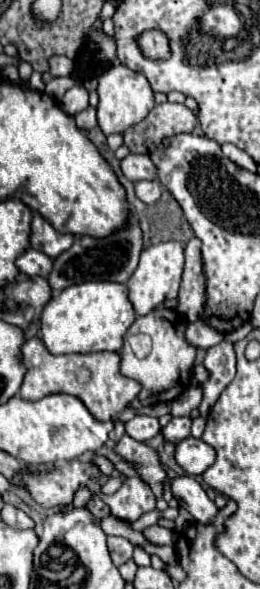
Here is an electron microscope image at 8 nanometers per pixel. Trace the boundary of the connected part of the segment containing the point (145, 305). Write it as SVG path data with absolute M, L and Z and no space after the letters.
M164 242L164 244L156 244L156 246L142 250L140 264L126 284L128 298L138 316L144 316L144 314L152 312L158 304L166 302L166 300L174 300L178 296L182 266L184 266L184 246L180 242Z

